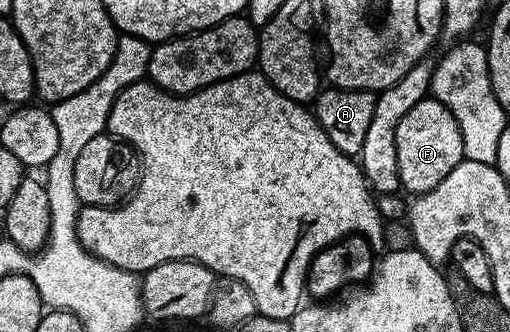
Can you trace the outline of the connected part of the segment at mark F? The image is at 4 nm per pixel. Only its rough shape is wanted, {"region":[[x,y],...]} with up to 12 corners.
{"region":[[426,96],[396,127],[402,189],[427,193],[464,159],[460,127]]}

